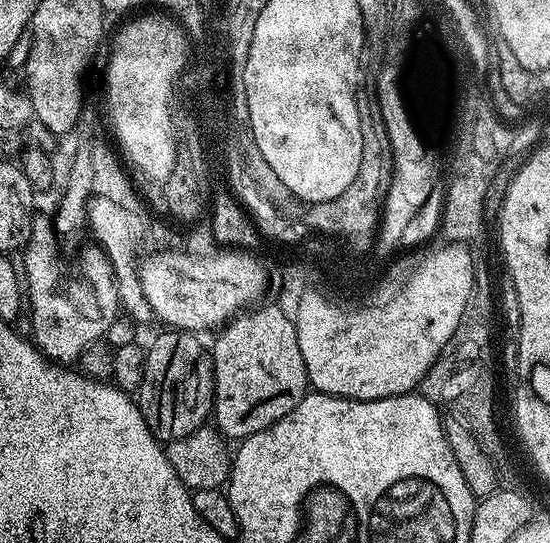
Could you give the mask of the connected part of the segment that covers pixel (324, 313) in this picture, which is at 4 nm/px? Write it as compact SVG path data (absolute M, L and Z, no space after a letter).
M442 245L439 251L434 251L414 272L410 275L410 280L402 287L399 295L394 295L387 301L383 307L367 307L362 305L357 309L346 310L344 308L336 309L323 305L322 299L317 299L312 293L308 293L306 297L308 301L300 301L298 308L292 313L294 328L298 334L300 341L300 357L304 357L304 365L306 366L306 377L309 386L315 392L323 395L339 395L341 399L387 399L388 397L396 397L397 395L409 395L421 384L422 378L428 373L430 366L438 360L438 356L445 351L449 344L450 338L456 333L457 327L461 323L462 314L465 306L468 305L469 297L474 292L474 263L475 256L470 256L471 248L466 245Z

